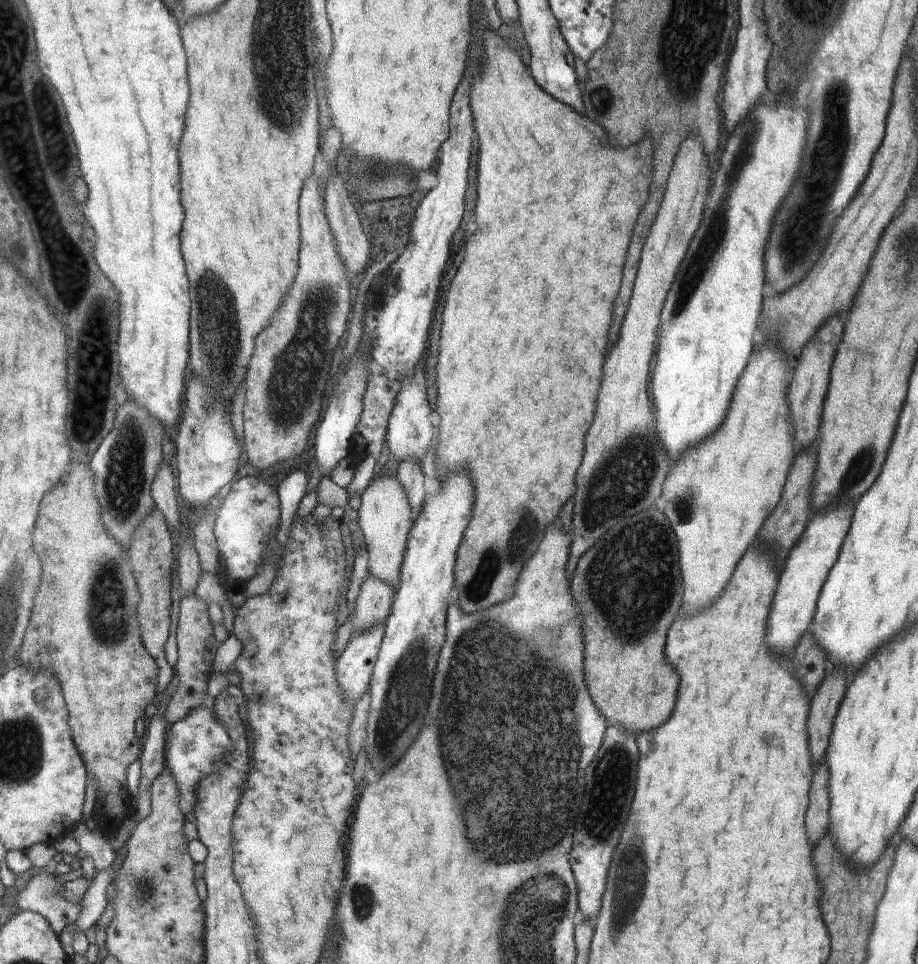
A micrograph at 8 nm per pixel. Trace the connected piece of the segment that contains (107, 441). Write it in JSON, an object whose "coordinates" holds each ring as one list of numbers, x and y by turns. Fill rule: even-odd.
{"coordinates":[[128,399,117,407,113,427,93,452,89,462,96,476,96,494,102,524,129,552,136,530,156,506,152,484,160,474,162,462,163,424,147,408]]}

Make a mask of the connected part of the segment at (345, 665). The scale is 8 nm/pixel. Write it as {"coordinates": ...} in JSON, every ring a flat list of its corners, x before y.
{"coordinates":[[385,622,376,627,370,627,368,631,362,631,358,636,351,636,349,643,344,651,339,654,337,660,337,681,345,697,356,704,362,694,368,690,370,684,370,674,374,668,374,662,377,662,376,655,380,654,381,642,384,638]]}

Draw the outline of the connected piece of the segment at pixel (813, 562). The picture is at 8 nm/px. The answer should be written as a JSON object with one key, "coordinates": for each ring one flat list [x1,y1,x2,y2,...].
{"coordinates":[[840,501,822,507,821,511,812,513,802,536,787,552,788,558,784,562,784,570,778,578,780,582,774,596,772,612,768,616,766,642,770,648,782,648,782,650,792,648,798,642,800,634,806,630,808,622,814,616,816,600,818,600,818,594,821,593,822,584,826,582,830,568,838,560,840,546,850,528,852,514,854,514,852,505]]}

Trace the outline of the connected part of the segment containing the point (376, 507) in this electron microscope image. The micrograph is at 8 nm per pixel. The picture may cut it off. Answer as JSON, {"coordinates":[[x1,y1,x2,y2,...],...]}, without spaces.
{"coordinates":[[387,473,378,475,369,482,361,494,361,505,357,507,357,512,369,554,369,573,397,588,401,564,404,562,410,534,419,512,410,504,409,495,401,481]]}

